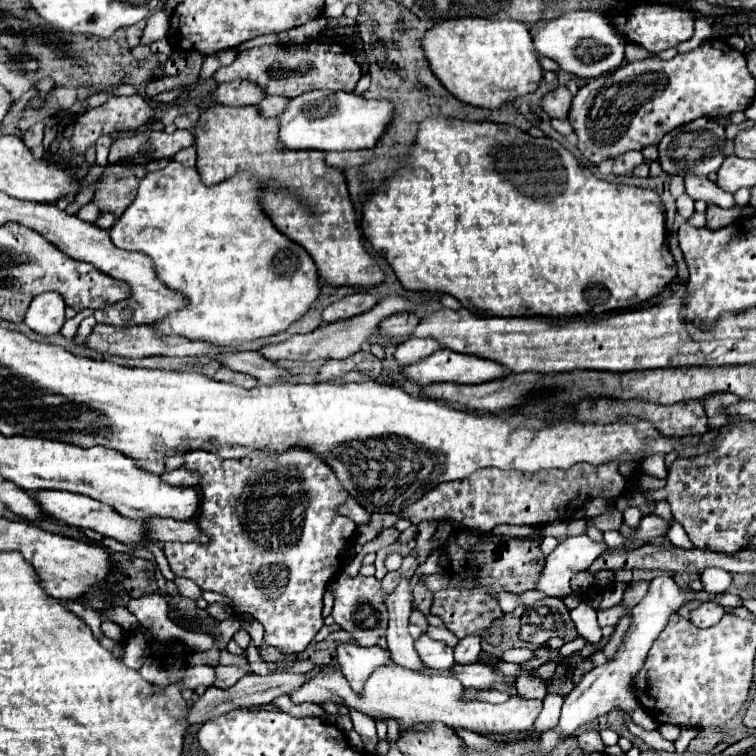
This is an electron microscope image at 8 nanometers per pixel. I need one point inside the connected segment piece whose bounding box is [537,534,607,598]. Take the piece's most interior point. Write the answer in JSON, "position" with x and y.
{"position":[575,554]}

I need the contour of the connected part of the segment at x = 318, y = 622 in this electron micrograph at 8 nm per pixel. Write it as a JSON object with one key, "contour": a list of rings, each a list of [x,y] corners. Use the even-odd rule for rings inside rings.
{"contour":[[[291,448],[283,454],[269,454],[269,452],[253,452],[253,456],[247,456],[245,460],[239,462],[229,462],[229,460],[221,460],[217,454],[213,452],[187,452],[183,456],[185,468],[189,470],[197,470],[201,472],[201,516],[199,516],[199,526],[205,534],[209,534],[209,542],[207,544],[199,544],[199,542],[189,542],[189,544],[177,544],[177,542],[169,542],[163,544],[165,556],[169,560],[171,570],[175,572],[175,576],[183,576],[193,580],[199,588],[203,590],[215,590],[219,594],[225,594],[227,598],[231,598],[231,606],[235,614],[251,614],[255,620],[259,620],[265,628],[265,644],[271,648],[277,648],[281,654],[297,654],[303,652],[309,642],[315,638],[315,634],[321,630],[323,626],[323,594],[325,588],[329,584],[329,580],[333,580],[333,576],[341,570],[341,560],[339,560],[339,552],[353,540],[351,536],[355,534],[355,524],[337,514],[337,506],[349,498],[349,494],[345,492],[345,488],[341,488],[341,484],[337,484],[337,478],[333,476],[331,468],[327,468],[325,464],[321,464],[321,458],[315,456],[309,450],[301,450],[301,448]]]}

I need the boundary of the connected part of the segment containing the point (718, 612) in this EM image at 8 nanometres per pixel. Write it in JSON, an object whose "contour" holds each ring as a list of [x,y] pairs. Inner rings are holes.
{"contour":[[[703,602],[691,612],[691,622],[697,628],[711,628],[723,618],[723,614],[725,614],[723,606],[715,604],[715,602]]]}

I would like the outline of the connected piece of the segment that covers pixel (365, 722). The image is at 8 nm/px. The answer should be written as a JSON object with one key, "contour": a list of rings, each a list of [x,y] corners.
{"contour":[[[349,709],[349,716],[353,720],[353,726],[355,726],[355,732],[361,736],[363,740],[363,746],[367,752],[375,754],[375,748],[377,748],[377,732],[375,732],[375,720],[373,718],[367,718],[363,712],[357,712],[357,710]]]}

